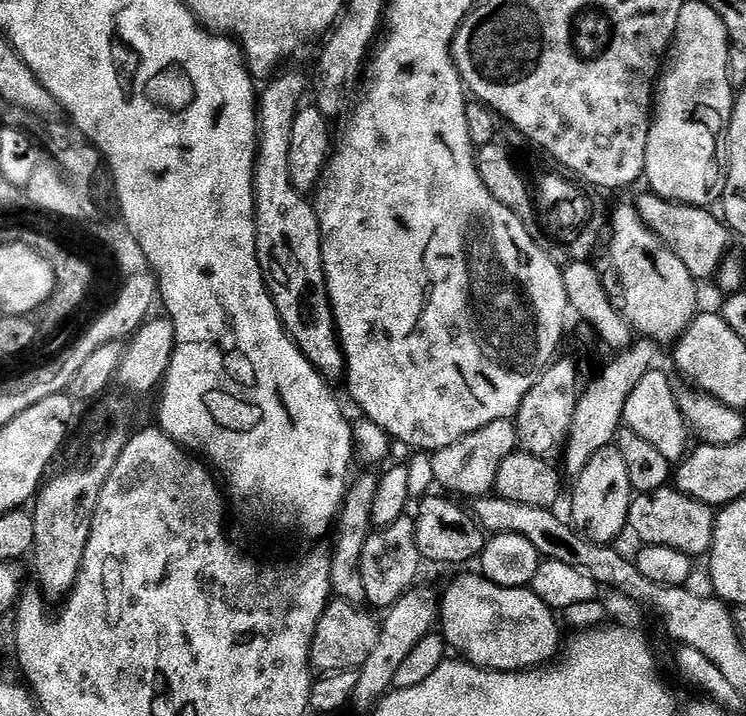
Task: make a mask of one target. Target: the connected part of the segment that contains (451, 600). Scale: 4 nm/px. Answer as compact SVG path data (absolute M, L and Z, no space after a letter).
M475 574L476 576L460 576L448 589L445 590L444 596L439 597L438 600L438 624L442 629L442 635L449 645L452 644L457 648L459 655L463 657L465 661L469 664L476 665L477 668L482 668L485 670L491 670L493 672L519 672L521 670L532 670L537 666L547 665L549 662L555 661L557 659L558 653L562 648L562 640L560 644L560 628L556 625L556 618L558 622L558 616L553 609L549 608L546 601L543 601L539 595L533 591L531 587L527 588L503 588L498 586L494 582L490 582L482 574Z

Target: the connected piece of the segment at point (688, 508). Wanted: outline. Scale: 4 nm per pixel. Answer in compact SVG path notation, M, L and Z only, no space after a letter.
M675 486L659 488L657 492L642 492L633 499L629 508L627 527L641 541L641 545L670 546L682 554L707 557L712 550L716 530L716 512L692 496L687 496Z

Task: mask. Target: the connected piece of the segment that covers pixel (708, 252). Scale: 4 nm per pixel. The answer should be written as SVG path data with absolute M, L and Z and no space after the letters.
M645 191L645 196L635 197L636 213L642 218L642 222L658 237L661 242L670 249L682 262L686 262L686 270L697 278L715 277L720 271L720 264L730 251L728 236L730 232L722 223L715 211L707 208L695 208L689 204L676 204L673 200L667 200L656 195L655 192Z

